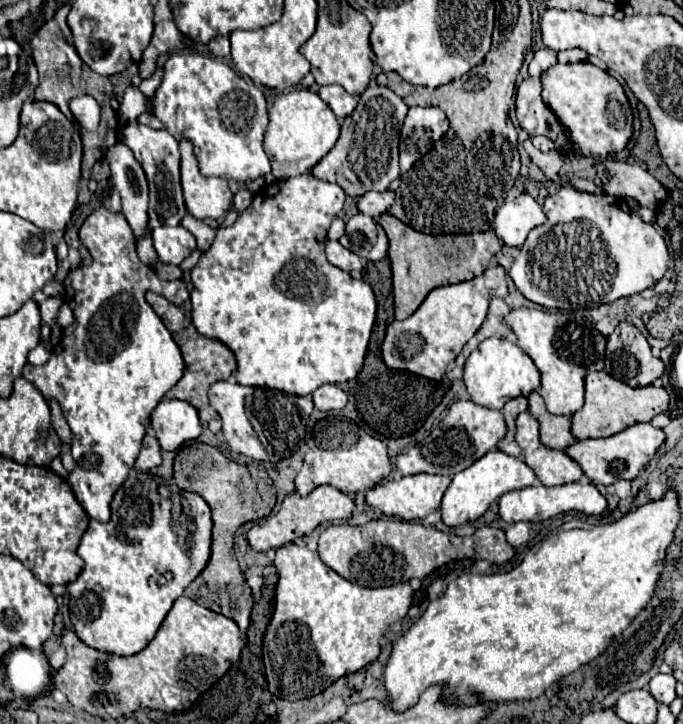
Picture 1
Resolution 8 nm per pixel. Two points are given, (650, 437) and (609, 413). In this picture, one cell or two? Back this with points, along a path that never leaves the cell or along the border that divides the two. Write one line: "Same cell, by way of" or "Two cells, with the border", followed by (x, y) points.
Two cells, with the border (611, 437), (616, 435), (616, 433), (620, 433), (620, 431), (624, 431), (624, 429), (628, 429), (628, 427), (632, 427), (636, 423), (650, 422)

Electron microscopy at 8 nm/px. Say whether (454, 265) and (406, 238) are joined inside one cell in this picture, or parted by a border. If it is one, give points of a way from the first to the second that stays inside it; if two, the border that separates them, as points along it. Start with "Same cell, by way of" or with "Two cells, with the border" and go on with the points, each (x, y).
Same cell, by way of (429, 256)

